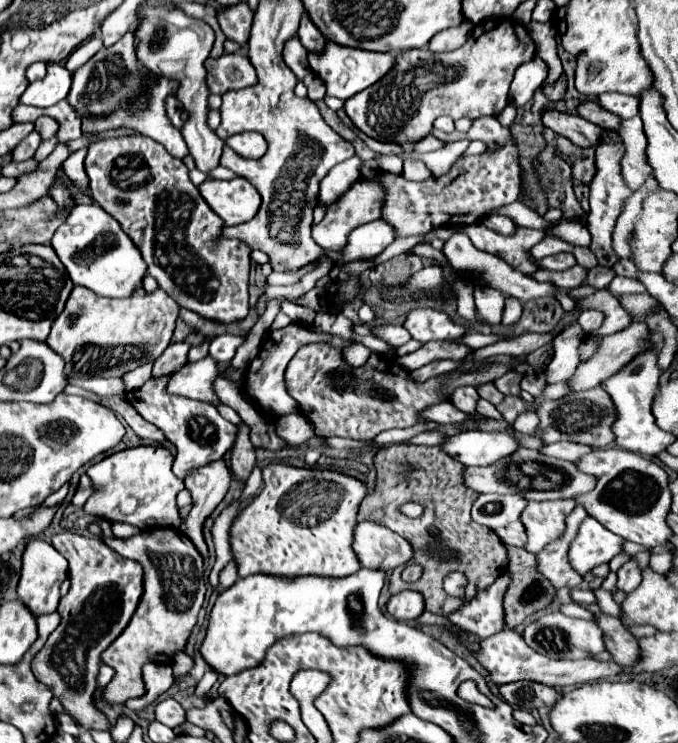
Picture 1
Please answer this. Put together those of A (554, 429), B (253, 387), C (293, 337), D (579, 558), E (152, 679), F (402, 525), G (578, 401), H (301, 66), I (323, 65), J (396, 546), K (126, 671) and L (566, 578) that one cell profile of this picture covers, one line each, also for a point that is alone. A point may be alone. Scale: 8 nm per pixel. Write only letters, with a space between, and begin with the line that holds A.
A G
B C
D
E
F
H
I
J
K
L

